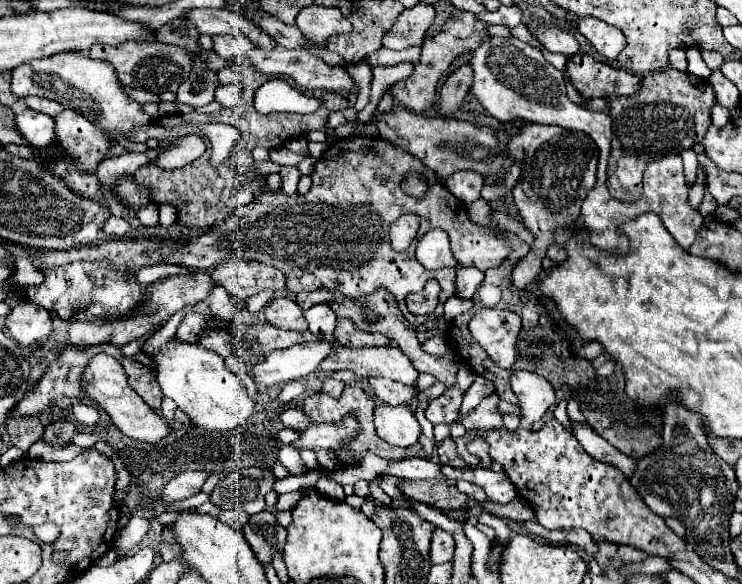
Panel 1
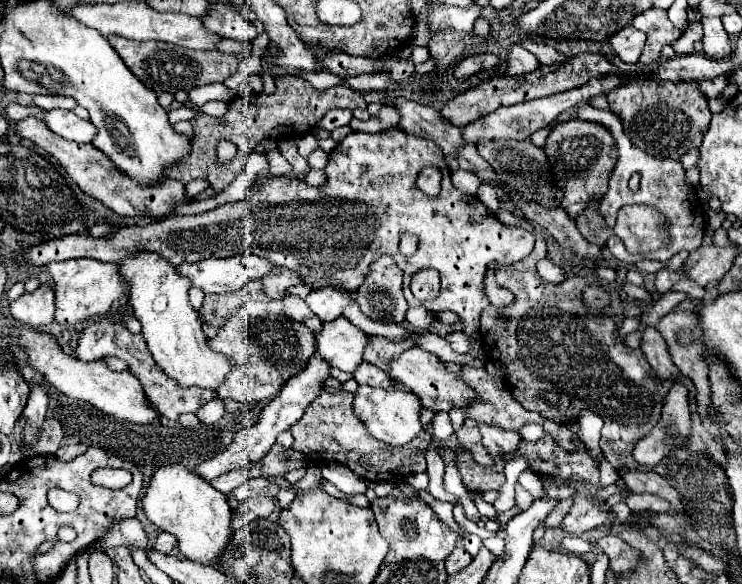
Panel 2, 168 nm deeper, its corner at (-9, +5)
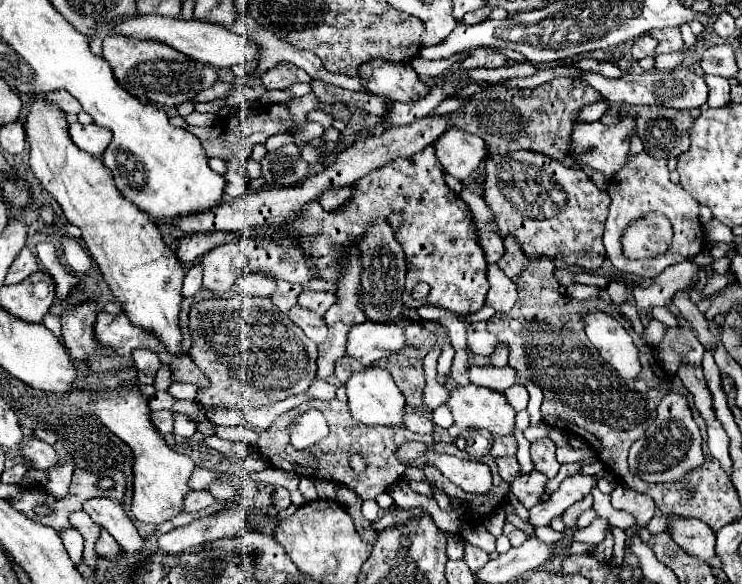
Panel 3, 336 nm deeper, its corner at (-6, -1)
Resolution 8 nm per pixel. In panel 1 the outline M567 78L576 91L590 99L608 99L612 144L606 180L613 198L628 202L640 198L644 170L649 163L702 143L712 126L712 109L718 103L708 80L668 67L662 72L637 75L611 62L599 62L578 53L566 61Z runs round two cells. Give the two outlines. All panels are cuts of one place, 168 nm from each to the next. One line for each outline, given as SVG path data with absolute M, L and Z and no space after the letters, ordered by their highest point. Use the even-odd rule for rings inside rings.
M581 53L568 58L565 74L576 91L587 100L629 96L637 92L642 80L642 75Z
M668 67L662 72L642 75L637 92L629 96L608 98L608 103L608 116L612 120L612 144L606 184L613 198L628 202L640 198L644 170L649 163L668 155L680 154L681 150L692 148L698 142L702 143L705 133L712 126L712 109L718 102L708 80Z

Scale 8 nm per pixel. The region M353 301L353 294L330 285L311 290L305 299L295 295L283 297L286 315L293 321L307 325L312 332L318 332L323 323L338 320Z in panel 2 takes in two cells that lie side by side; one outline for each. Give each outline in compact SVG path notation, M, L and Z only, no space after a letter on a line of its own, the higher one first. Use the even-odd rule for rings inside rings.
M330 285L311 290L305 298L310 310L323 323L338 320L353 301L353 294L347 290Z
M287 294L283 297L283 306L288 317L295 322L307 325L312 332L318 332L323 326L323 322L310 310L305 299Z

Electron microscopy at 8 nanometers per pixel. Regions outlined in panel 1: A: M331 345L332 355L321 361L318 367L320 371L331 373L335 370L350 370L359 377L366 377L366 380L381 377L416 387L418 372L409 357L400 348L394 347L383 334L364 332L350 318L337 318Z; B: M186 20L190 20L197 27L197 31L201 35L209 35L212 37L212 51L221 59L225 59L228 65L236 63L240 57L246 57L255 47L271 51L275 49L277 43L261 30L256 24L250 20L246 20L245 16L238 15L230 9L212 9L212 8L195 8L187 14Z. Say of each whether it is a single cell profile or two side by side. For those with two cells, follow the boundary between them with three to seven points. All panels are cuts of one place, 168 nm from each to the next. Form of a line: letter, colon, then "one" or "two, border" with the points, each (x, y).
A: two, border (333, 338), (351, 347), (390, 344)
B: two, border (211, 36), (236, 34), (239, 32), (255, 46)

